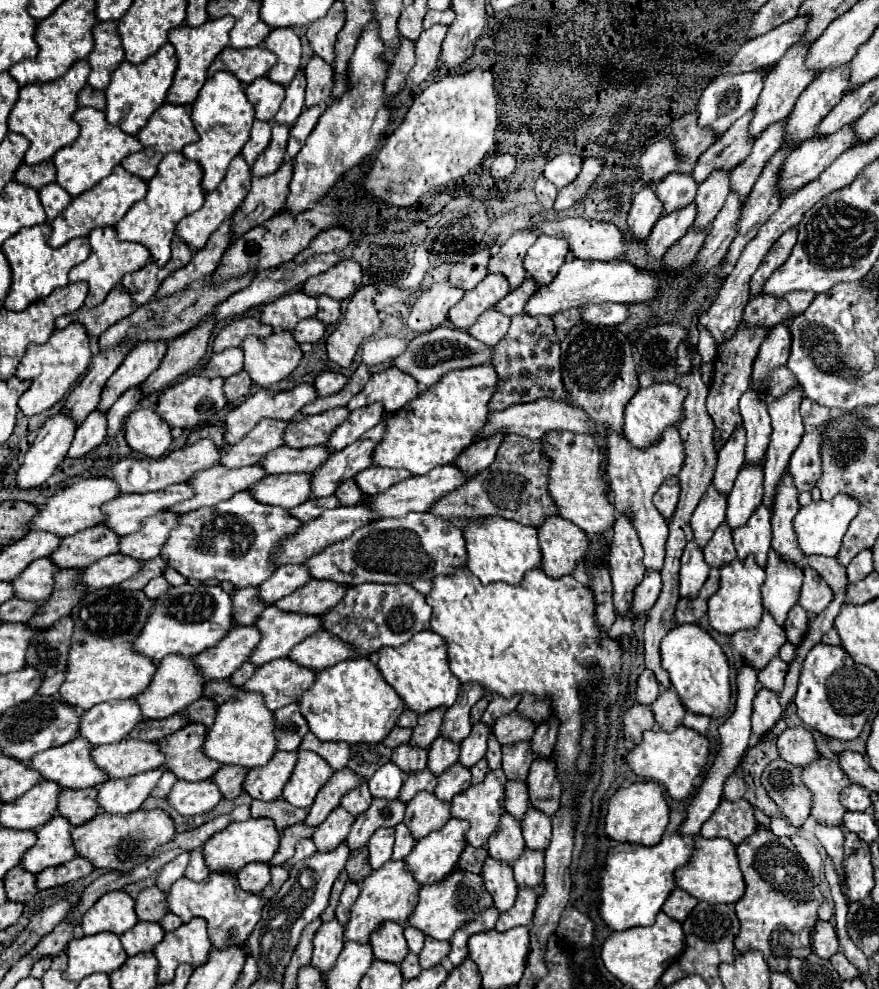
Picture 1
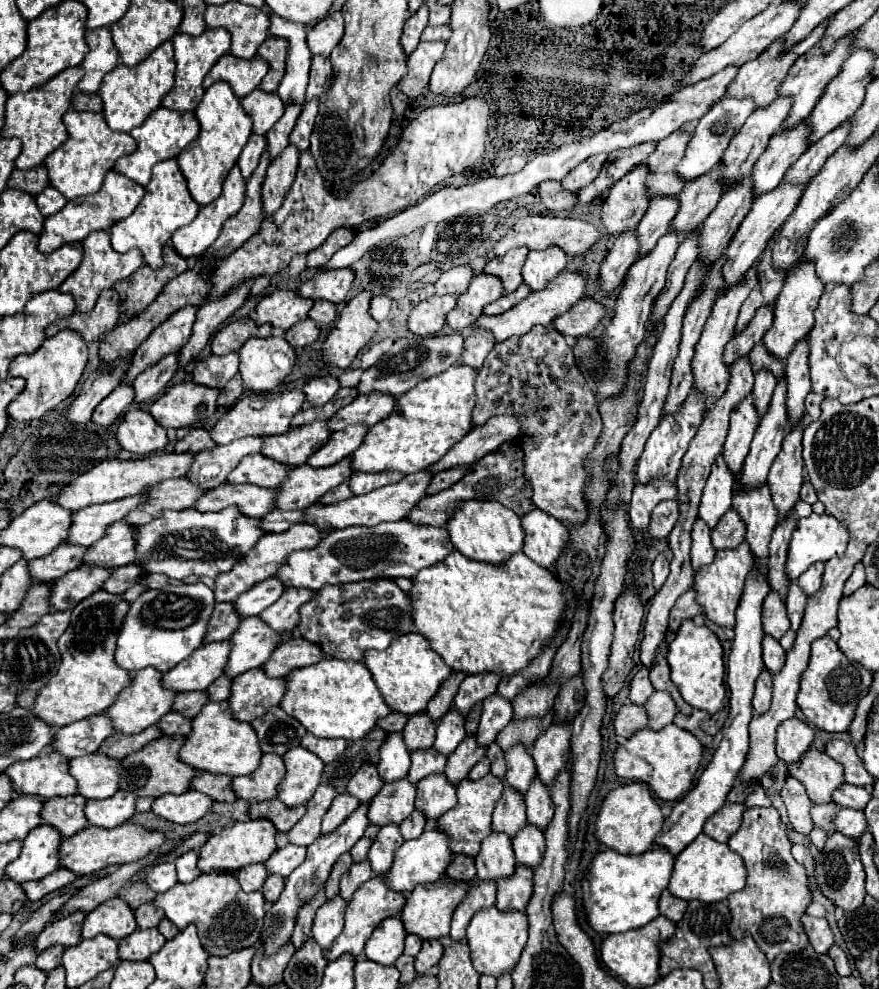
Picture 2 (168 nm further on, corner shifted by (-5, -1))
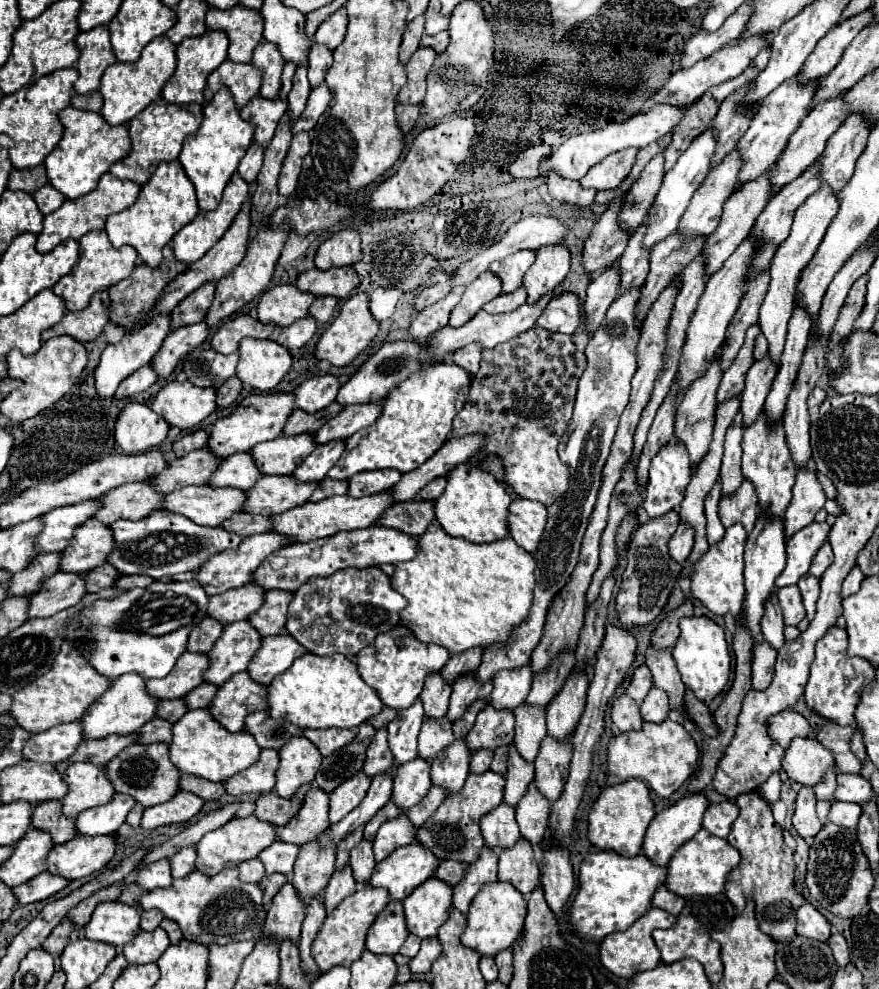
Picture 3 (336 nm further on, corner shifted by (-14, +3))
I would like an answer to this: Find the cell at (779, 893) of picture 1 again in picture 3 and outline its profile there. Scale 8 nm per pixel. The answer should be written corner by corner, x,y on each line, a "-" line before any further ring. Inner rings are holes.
758,793
738,795
736,805
740,807
740,815
730,829
728,843
742,853
742,865
730,873
726,895
732,901
736,913
742,913
746,901
752,899
756,903
756,919
762,933
774,941
790,943
790,939
796,937
796,911
806,903
806,897
798,891
794,879
794,851
786,845
784,831
772,817
772,807
760,799

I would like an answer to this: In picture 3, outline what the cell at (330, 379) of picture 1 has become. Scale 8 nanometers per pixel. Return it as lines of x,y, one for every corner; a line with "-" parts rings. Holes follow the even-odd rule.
336,375
312,377
294,389
296,407
306,413
316,413
326,409
338,395
342,383

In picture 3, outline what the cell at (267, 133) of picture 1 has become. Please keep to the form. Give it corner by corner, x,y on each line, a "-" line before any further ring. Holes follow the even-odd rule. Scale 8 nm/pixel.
250,145
244,159
240,161
238,165
238,173
248,181
248,183
254,183
260,169
262,169
262,161
264,161
264,149
262,145

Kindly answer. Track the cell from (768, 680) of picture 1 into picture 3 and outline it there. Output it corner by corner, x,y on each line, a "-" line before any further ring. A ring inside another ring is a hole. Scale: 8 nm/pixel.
772,595
772,597
766,601
766,613
764,613
760,625
762,625
764,641
778,651
778,649
786,643
786,639
784,639
782,611
780,611
780,605
778,605
776,595

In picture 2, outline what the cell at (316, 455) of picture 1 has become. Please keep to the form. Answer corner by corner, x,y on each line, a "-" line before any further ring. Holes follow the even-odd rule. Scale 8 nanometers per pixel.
253,453
241,459
241,463
227,475
225,483
251,483
259,487
271,487
281,481
281,475
285,475
289,467
283,465
273,465
271,461
265,461
261,453

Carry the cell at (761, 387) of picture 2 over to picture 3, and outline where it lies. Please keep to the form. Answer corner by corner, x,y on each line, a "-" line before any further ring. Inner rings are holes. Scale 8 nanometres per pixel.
820,187
816,193
808,197
808,201
804,201
798,207
798,213
794,215
794,225
790,229
790,237
782,241
782,245
778,247
778,253
774,255
774,261
770,263
772,281
770,281
766,299
760,307
760,327
762,327
764,337
768,339
768,355
776,365
780,365
780,355
782,355
784,341
786,341
786,325
794,311
794,287
796,287
798,275
804,269
806,261
814,257
834,213
838,213
838,193
830,193
830,189

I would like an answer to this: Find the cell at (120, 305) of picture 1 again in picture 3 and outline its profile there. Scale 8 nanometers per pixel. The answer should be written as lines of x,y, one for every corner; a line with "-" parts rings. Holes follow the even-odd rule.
98,291
90,305
82,311
68,311
60,321
60,333
66,333
70,337
76,337
78,341
94,341
102,331
104,325
110,321
110,297
106,291

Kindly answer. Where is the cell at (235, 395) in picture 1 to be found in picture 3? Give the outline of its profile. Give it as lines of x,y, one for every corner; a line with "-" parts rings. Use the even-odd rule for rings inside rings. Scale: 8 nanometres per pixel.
230,377
220,389
218,389
218,405
220,407
230,407
234,405
238,399
240,399
240,393
242,393
242,381
238,381
238,377

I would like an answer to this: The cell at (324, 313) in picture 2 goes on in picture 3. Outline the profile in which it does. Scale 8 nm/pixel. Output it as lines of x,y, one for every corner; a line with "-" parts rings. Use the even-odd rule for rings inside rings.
316,297
316,301
310,307
310,315
318,323
328,323
336,313
336,305
338,305
338,299
334,297

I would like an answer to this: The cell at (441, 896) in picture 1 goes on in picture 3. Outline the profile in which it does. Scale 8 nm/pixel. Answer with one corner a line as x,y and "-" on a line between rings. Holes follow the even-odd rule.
430,877
402,901
406,907
408,931
420,939
436,937
438,929
450,915
452,907
452,885
438,877

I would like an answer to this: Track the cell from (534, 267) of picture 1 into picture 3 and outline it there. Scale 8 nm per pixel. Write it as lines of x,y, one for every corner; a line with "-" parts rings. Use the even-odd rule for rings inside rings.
546,245
536,249
536,261
524,275
528,301
538,301
544,293
558,287
570,271
570,251
564,245

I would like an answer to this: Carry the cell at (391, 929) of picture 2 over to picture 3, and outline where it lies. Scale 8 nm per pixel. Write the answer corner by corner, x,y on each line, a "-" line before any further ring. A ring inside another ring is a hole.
390,901
378,915
366,937
366,949
376,955
396,955
408,937
400,901

